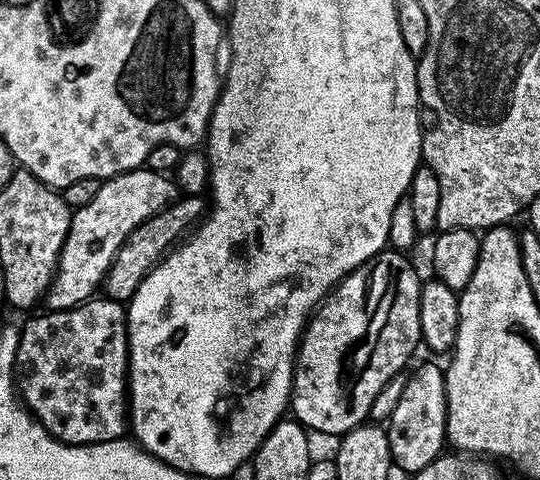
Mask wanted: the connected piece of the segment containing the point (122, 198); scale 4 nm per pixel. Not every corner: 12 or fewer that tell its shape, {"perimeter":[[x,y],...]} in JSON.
{"perimeter":[[166,173],[110,176],[76,209],[47,293],[76,308],[123,242],[178,199]]}

